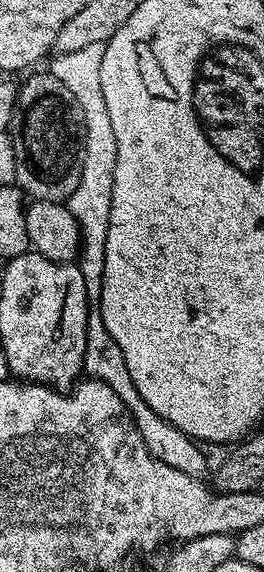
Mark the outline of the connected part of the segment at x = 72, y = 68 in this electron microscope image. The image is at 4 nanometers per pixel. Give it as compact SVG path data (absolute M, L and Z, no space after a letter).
M104 44L86 45L82 49L75 50L74 53L59 53L55 56L50 67L50 73L70 89L74 101L78 101L78 109L82 109L82 121L84 122L84 160L82 161L82 177L78 177L78 189L66 201L68 212L78 221L80 226L80 253L78 256L78 266L82 273L82 281L86 281L86 293L88 294L88 324L86 325L86 357L84 358L83 374L89 379L97 379L110 387L118 395L118 401L126 405L138 433L142 435L142 441L146 443L146 449L158 461L178 469L182 473L193 477L203 476L203 471L207 469L208 463L204 460L201 444L197 440L191 439L186 433L179 431L170 421L158 417L146 401L142 401L138 389L134 386L134 380L130 377L130 369L126 369L126 357L122 357L122 349L106 333L106 325L102 325L102 313L100 312L100 294L102 293L102 269L106 269L106 233L110 229L110 197L114 193L114 165L118 161L118 141L114 141L114 129L110 126L110 113L106 110L106 101L102 101L102 56L106 54Z

